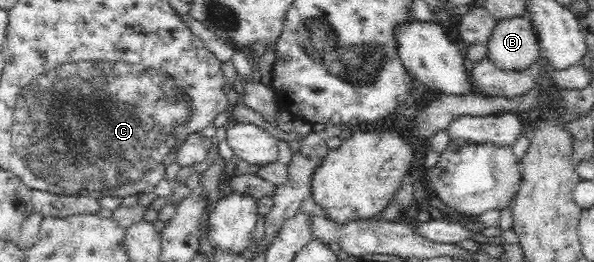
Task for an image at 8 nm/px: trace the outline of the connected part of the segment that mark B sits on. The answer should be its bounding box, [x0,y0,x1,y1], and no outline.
[488,17,542,72]

